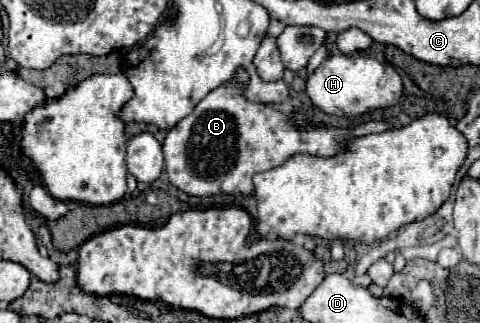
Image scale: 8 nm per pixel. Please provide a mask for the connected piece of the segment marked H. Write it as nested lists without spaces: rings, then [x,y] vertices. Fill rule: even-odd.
[[[361,53],[355,55],[333,55],[327,57],[309,77],[305,93],[321,111],[337,117],[359,117],[375,107],[383,109],[387,105],[395,105],[403,95],[403,83],[399,73],[391,65],[383,65],[373,57],[365,57]]]

